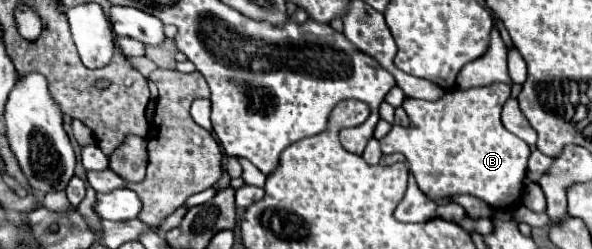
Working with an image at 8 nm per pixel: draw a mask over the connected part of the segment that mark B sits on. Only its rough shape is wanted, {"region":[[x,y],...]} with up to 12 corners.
{"region":[[511,85],[405,99],[381,151],[431,199],[519,207],[531,151]]}

